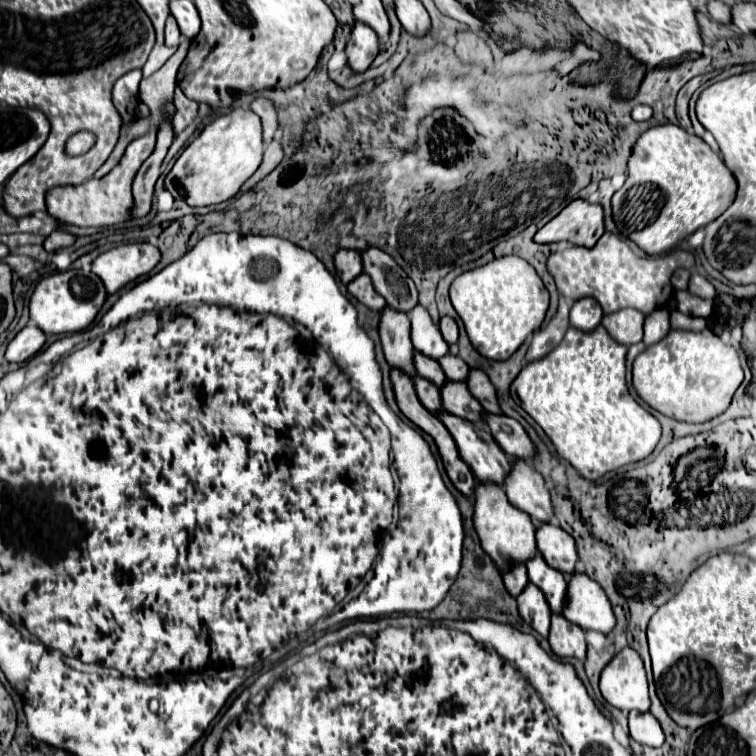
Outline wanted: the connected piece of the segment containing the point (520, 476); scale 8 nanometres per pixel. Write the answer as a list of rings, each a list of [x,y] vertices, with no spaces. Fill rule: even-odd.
[[[512,462],[512,474],[504,484],[504,492],[512,506],[526,512],[530,518],[550,524],[554,522],[554,506],[542,476],[526,462]]]

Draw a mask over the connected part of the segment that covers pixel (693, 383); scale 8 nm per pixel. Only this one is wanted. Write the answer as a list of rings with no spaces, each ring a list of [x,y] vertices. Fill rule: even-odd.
[[[670,330],[634,360],[632,383],[638,396],[654,410],[684,422],[706,422],[722,414],[744,380],[738,352],[710,330]]]

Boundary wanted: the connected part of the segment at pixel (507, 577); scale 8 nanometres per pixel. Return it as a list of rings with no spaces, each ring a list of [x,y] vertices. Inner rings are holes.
[[[520,564],[520,566],[514,566],[512,570],[508,570],[508,572],[504,574],[504,586],[506,586],[506,590],[510,592],[510,596],[516,598],[516,596],[524,590],[524,586],[528,586],[526,566]]]

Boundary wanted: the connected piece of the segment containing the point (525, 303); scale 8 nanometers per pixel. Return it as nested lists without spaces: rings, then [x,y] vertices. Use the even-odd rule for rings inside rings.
[[[502,256],[502,258],[488,262],[486,266],[460,274],[450,286],[450,300],[452,300],[454,310],[458,312],[458,316],[462,318],[466,326],[472,346],[490,360],[508,360],[520,348],[526,336],[532,334],[536,328],[540,328],[546,316],[546,310],[548,310],[550,296],[548,296],[548,290],[542,278],[536,274],[536,270],[526,260],[518,256]]]

